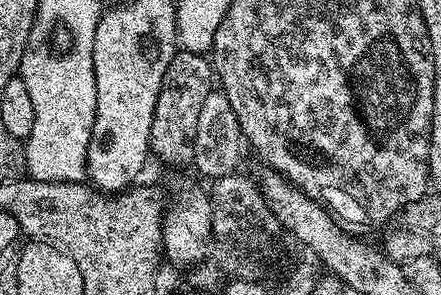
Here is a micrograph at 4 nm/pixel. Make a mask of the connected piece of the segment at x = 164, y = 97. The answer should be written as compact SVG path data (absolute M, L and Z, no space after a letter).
M179 51L174 54L168 71L164 71L164 83L160 99L156 99L156 115L152 115L150 151L166 165L187 165L194 159L196 123L200 123L200 107L212 92L212 61L201 53Z

